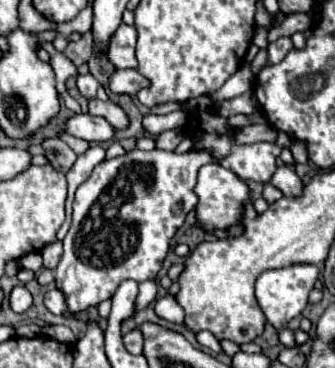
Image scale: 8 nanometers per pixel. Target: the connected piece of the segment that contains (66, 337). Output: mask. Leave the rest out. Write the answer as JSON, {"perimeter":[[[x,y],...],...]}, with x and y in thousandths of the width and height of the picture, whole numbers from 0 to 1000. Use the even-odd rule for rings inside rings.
{"perimeter":[[[137,883],[137,889],[125,889],[125,910],[131,916],[155,916],[155,921],[167,921],[179,932],[197,932],[197,938],[221,938],[227,932],[227,910],[191,883]]]}

